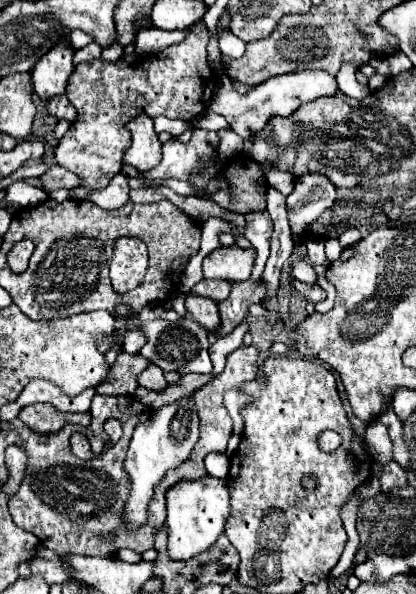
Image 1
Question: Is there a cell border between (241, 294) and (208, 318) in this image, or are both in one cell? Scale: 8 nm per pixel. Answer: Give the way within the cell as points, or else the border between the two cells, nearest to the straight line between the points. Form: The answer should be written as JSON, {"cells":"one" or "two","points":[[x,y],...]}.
{"cells":"two","points":[[217,303],[218,314],[220,317],[220,327],[216,330],[215,333],[217,337]]}

